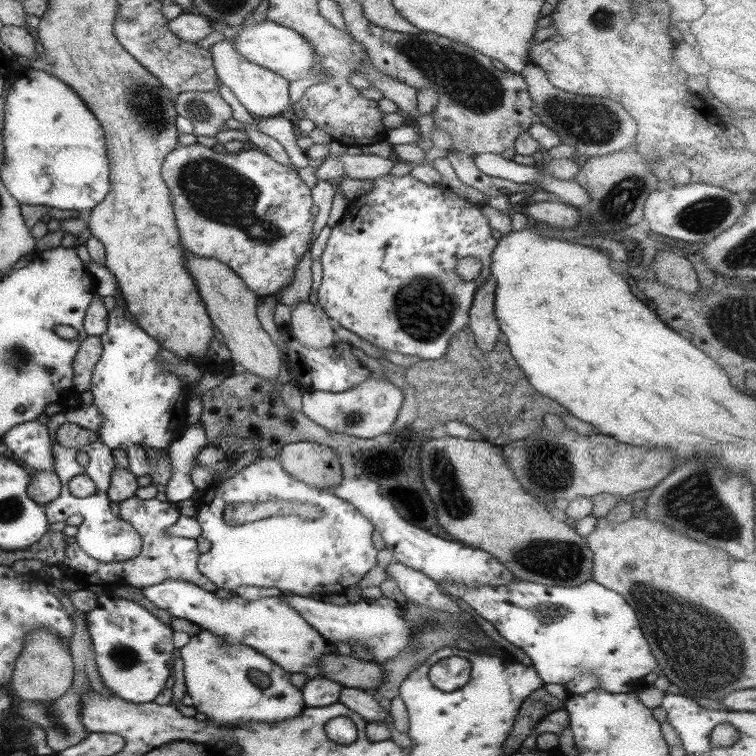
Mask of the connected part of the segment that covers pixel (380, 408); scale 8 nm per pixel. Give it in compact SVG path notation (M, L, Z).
M363 379L341 392L303 392L301 412L329 432L357 438L375 438L379 434L391 432L402 400L402 390L387 379Z

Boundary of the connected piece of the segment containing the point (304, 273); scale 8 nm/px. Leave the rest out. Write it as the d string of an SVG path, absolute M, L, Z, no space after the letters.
M307 251L297 263L293 282L274 295L279 303L292 307L307 300L311 286L311 262L310 252Z

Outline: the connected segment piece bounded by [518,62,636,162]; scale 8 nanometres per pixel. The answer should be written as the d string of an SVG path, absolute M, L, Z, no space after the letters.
M531 62L518 75L525 81L528 98L532 102L531 112L536 116L537 123L552 130L560 145L573 147L576 161L591 156L605 156L634 145L636 122L627 116L627 112L619 104L607 98L580 96L555 88L547 81L543 69Z

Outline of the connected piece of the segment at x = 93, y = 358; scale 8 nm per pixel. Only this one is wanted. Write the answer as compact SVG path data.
M87 336L79 346L75 358L73 358L73 393L81 393L88 390L91 374L95 364L101 357L101 342L98 337Z

